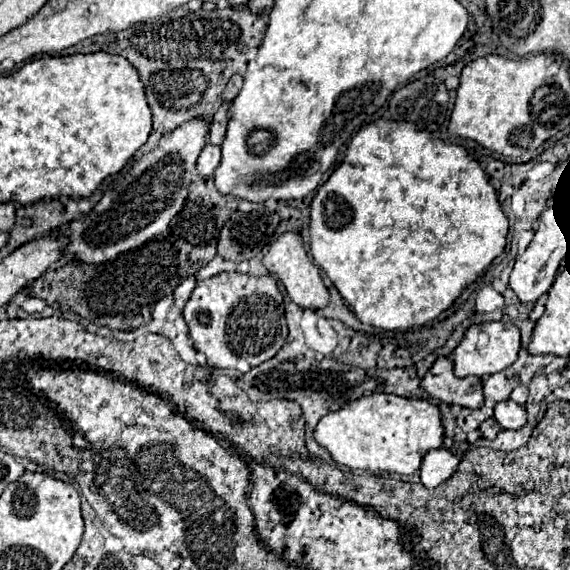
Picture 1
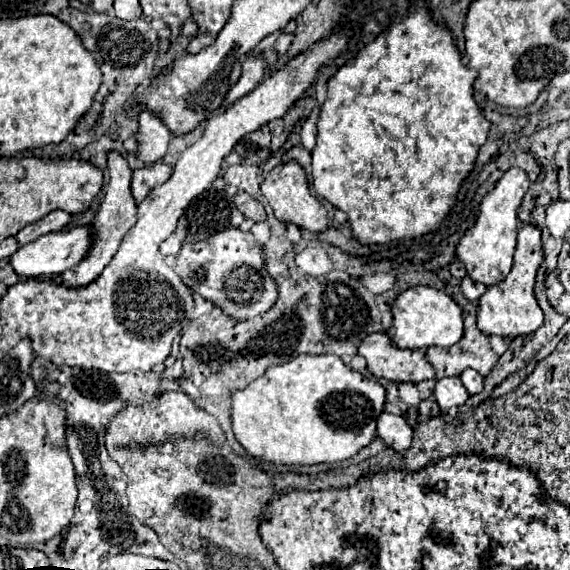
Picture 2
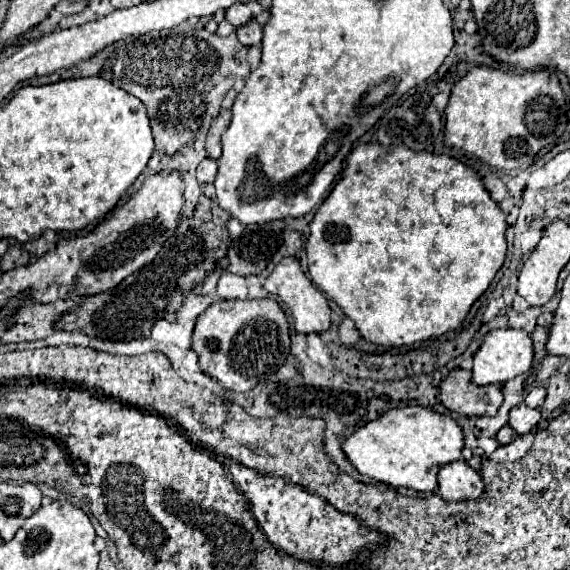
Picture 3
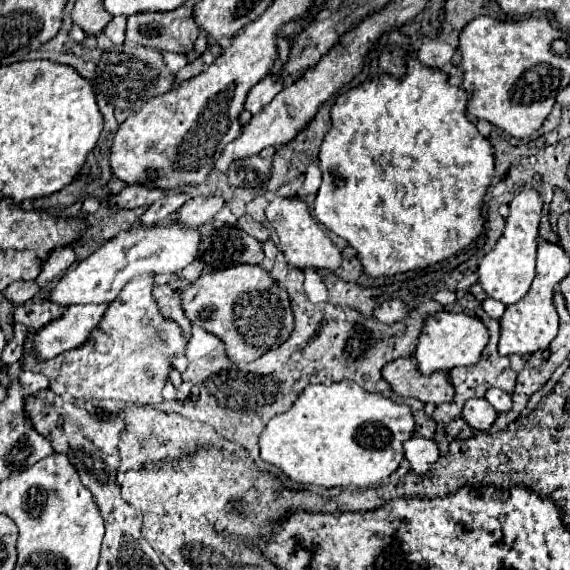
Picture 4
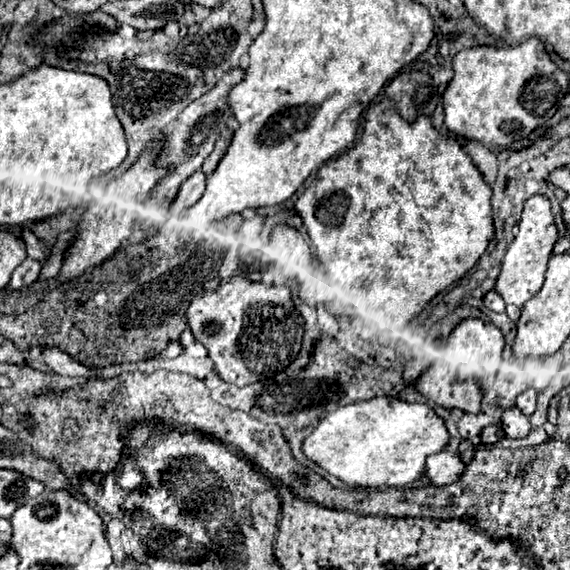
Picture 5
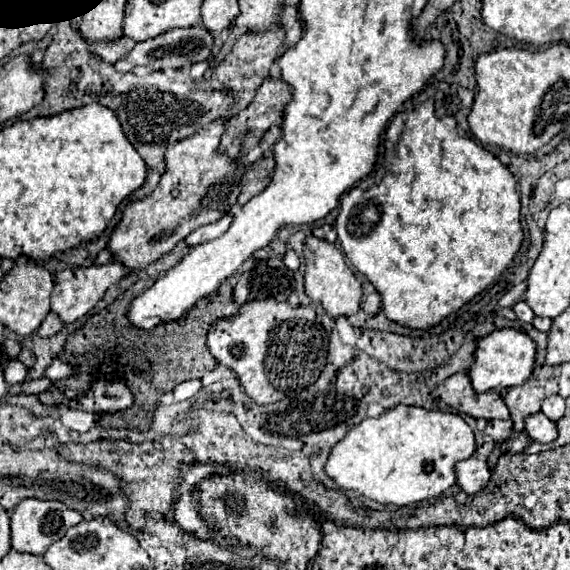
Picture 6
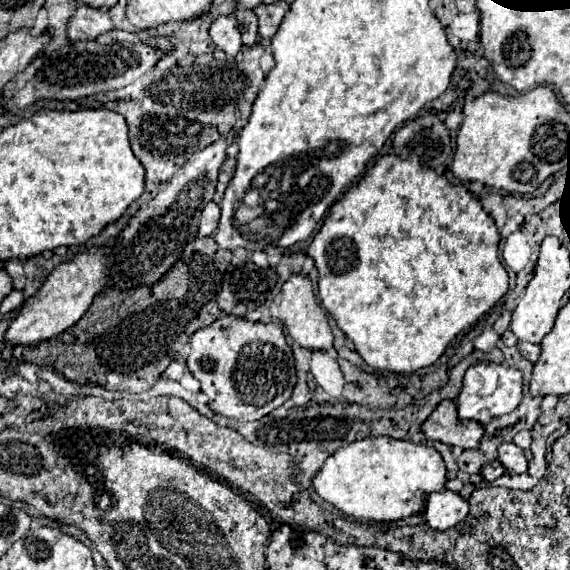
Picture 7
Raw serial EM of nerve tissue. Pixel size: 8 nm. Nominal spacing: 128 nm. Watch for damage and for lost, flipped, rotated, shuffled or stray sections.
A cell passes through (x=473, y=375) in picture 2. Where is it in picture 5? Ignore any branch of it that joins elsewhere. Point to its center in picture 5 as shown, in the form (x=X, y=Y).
(x=528, y=402)

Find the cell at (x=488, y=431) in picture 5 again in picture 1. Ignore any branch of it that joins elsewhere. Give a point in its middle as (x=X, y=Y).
(x=490, y=430)

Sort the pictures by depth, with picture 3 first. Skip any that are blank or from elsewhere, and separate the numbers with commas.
3, 1, 7, 5, 6, 4, 2

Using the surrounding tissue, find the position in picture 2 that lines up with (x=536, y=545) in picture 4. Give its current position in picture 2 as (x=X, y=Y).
(x=511, y=531)

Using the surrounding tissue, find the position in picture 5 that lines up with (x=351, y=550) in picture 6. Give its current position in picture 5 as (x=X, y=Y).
(x=311, y=530)

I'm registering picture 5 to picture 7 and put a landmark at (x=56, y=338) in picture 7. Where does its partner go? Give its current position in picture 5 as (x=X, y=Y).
(x=61, y=309)

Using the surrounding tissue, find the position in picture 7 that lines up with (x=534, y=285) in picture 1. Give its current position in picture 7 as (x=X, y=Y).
(x=539, y=327)

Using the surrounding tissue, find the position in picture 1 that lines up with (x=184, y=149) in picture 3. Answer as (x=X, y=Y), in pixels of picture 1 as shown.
(x=188, y=128)

